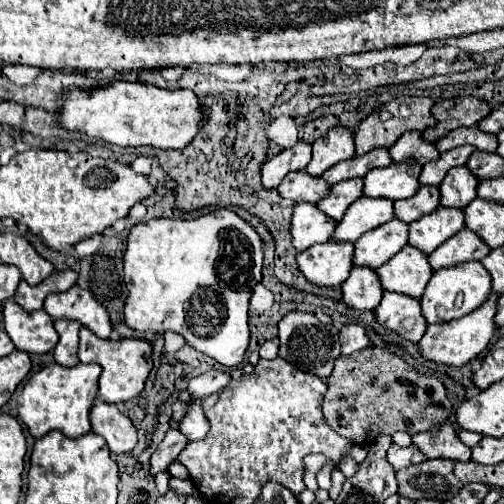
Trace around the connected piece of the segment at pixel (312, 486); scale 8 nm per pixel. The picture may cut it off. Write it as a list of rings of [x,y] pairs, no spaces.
[[[315,453],[307,455],[304,458],[305,462],[305,473],[304,473],[304,483],[306,487],[313,492],[317,492],[319,489],[316,476],[319,470],[326,463],[326,457],[322,453]]]

